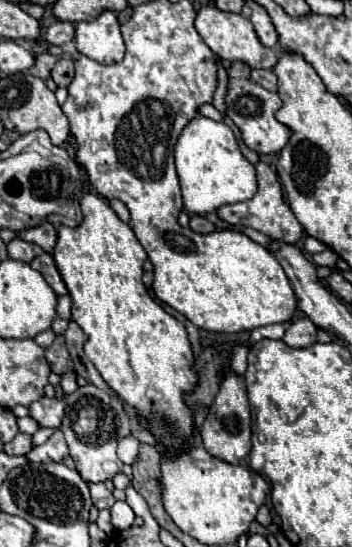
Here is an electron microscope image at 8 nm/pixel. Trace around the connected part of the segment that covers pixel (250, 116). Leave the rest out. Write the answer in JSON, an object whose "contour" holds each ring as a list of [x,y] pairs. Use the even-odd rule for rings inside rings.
{"contour":[[[234,62],[232,68],[228,70],[230,76],[230,86],[228,86],[228,96],[226,96],[226,104],[228,104],[228,116],[236,122],[236,126],[242,132],[242,140],[246,142],[246,146],[250,146],[252,150],[256,150],[258,154],[276,154],[280,152],[286,142],[292,136],[292,130],[284,124],[280,124],[274,114],[276,110],[282,106],[282,100],[278,98],[278,94],[274,92],[266,92],[262,86],[250,82],[250,66],[244,62]]]}

